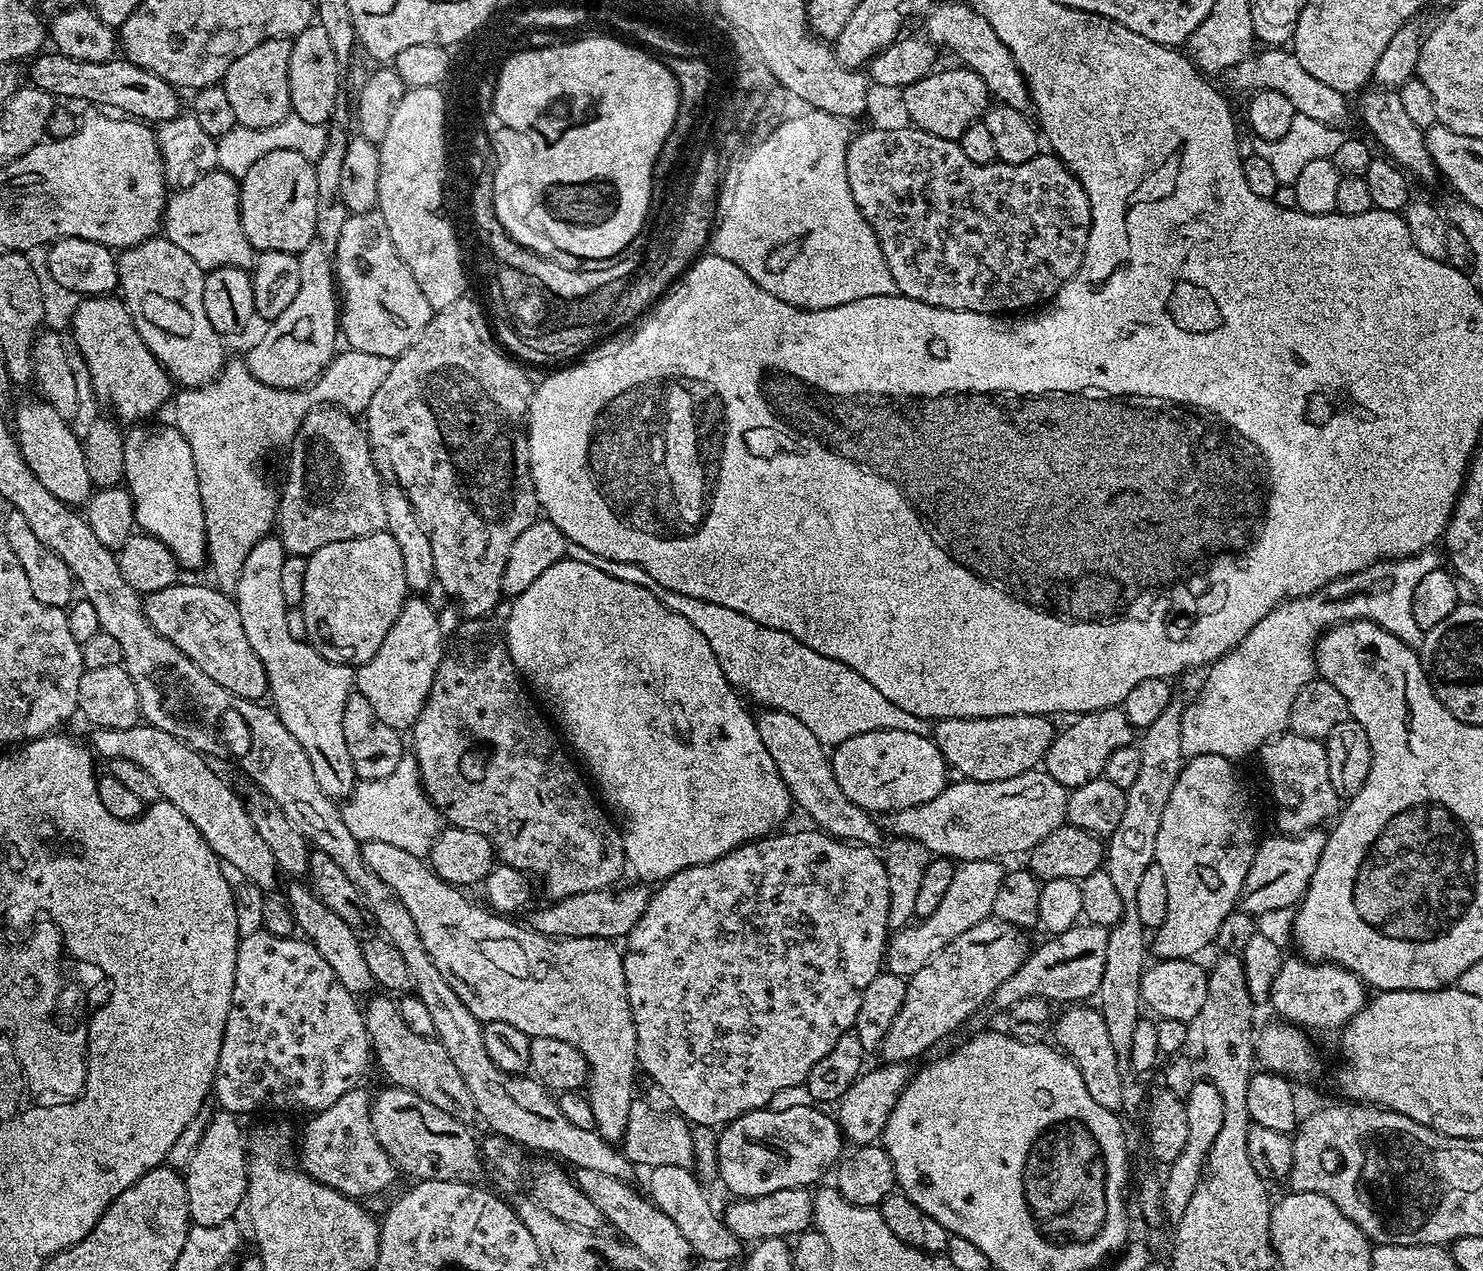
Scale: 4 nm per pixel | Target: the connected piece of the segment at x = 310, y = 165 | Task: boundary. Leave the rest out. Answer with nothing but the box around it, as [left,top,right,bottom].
[239,150,318,254]

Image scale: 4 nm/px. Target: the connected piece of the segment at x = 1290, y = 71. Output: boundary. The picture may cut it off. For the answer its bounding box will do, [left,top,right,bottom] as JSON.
[1226,46,1348,126]

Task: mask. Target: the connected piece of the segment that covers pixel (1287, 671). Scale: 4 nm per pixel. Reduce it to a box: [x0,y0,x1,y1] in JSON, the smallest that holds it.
[1182,550,1442,762]

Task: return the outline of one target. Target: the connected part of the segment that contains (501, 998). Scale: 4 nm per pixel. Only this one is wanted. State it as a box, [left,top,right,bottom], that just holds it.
[360,841,638,1142]

